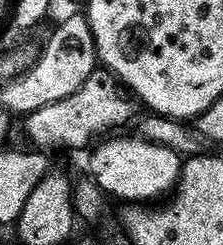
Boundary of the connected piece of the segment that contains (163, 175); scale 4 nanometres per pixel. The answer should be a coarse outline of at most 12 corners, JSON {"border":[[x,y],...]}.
{"border":[[131,133],[106,139],[89,175],[110,198],[159,201],[181,157]]}

